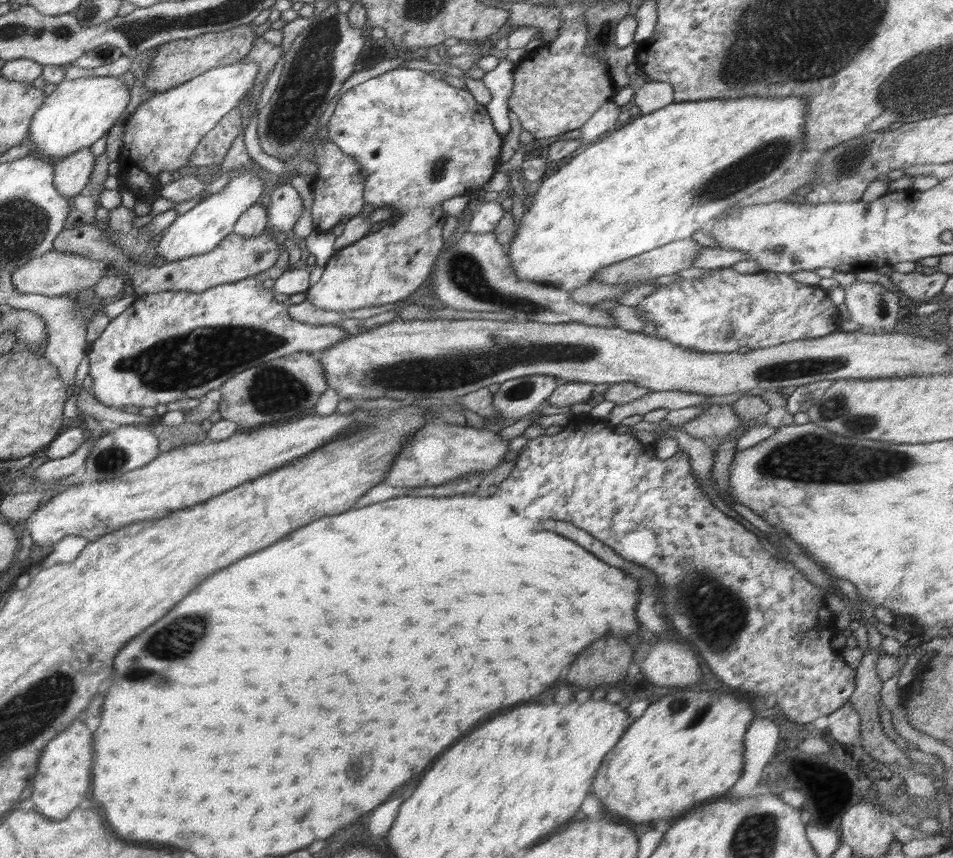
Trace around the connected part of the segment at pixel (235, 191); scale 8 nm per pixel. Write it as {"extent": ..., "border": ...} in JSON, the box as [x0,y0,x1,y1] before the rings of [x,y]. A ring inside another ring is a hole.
{"extent":[156,169,262,263],"border":[[[246,169],[236,171],[230,175],[229,183],[222,191],[206,195],[192,210],[176,215],[174,222],[165,228],[164,235],[156,246],[158,254],[169,263],[214,250],[222,239],[233,232],[238,218],[248,210],[247,208],[259,202],[260,194],[262,174]]]}

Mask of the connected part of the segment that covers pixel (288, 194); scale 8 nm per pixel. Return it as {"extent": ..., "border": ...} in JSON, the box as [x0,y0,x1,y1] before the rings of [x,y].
{"extent":[266,183,304,236],"border":[[[286,183],[270,192],[270,204],[266,209],[270,226],[283,236],[294,228],[302,216],[304,206],[299,192]]]}

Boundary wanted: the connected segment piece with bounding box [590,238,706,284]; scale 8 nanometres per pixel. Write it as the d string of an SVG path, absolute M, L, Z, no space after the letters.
M691 238L678 240L664 246L643 252L626 260L620 260L598 271L593 280L608 284L625 282L644 283L653 278L674 274L684 268L693 266L702 246Z

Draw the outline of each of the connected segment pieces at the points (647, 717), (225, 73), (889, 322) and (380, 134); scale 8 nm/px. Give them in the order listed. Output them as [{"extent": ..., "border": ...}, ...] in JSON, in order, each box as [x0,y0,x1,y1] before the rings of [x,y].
[{"extent":[590,686,754,826],"border":[[[688,686],[677,689],[648,705],[642,716],[624,731],[614,748],[602,759],[590,792],[600,800],[604,814],[620,822],[650,826],[650,822],[678,819],[700,804],[722,798],[722,794],[734,786],[745,759],[745,734],[754,720],[754,707],[750,706],[746,696],[734,696],[720,690],[696,691]]]},{"extent":[117,59,260,201],"border":[[[241,59],[234,64],[226,64],[224,67],[208,70],[201,76],[188,80],[185,84],[158,93],[146,100],[146,102],[139,104],[132,113],[131,119],[126,121],[123,145],[117,158],[120,173],[129,177],[128,181],[124,182],[119,178],[120,188],[122,186],[128,188],[128,190],[134,192],[134,198],[142,201],[149,198],[149,196],[155,196],[157,191],[160,193],[160,188],[155,187],[160,172],[173,173],[178,168],[187,166],[194,149],[198,146],[200,140],[204,138],[204,135],[210,132],[225,114],[236,108],[241,98],[248,93],[248,90],[254,87],[258,70],[260,70],[260,64],[257,62],[243,62],[243,59]]]},{"extent":[844,279,900,332],"border":[[[858,279],[844,288],[845,304],[852,322],[869,332],[890,332],[897,323],[900,299],[879,283]]]},{"extent":[305,68,503,312],"border":[[[410,68],[390,70],[390,72],[363,81],[362,84],[358,84],[358,86],[354,86],[354,88],[345,92],[339,98],[334,113],[330,117],[330,122],[326,126],[329,140],[335,142],[344,154],[353,156],[356,162],[363,168],[363,172],[365,173],[363,199],[366,206],[374,206],[375,210],[383,206],[391,206],[394,209],[393,216],[396,220],[389,225],[385,225],[377,232],[370,235],[366,234],[360,240],[335,252],[323,267],[323,273],[318,282],[305,291],[307,295],[306,300],[311,302],[316,308],[334,310],[336,312],[348,312],[349,310],[356,310],[358,308],[382,306],[384,304],[404,301],[429,277],[435,263],[435,258],[437,258],[443,248],[442,231],[447,219],[446,214],[440,208],[441,202],[454,198],[454,196],[472,195],[483,188],[497,171],[497,164],[500,163],[503,137],[496,132],[493,122],[487,113],[487,108],[478,103],[467,88],[456,88],[448,85],[437,74],[422,72],[422,70],[410,70]]]}]

